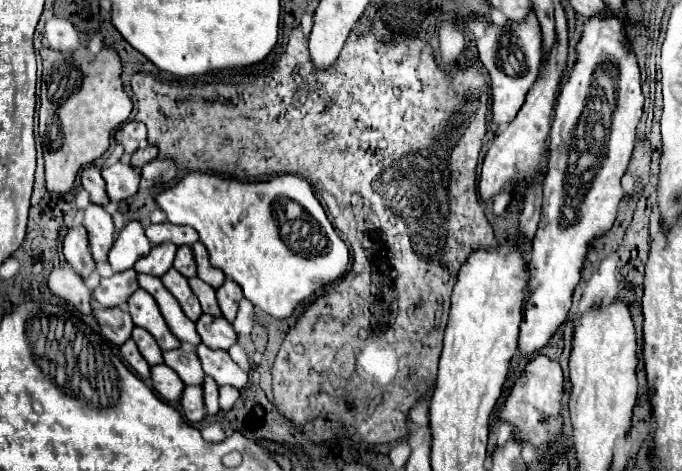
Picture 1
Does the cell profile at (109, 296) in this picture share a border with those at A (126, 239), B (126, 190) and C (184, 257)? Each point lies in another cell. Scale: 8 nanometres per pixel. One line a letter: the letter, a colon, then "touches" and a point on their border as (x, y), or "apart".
A: touches (124, 270)
B: apart
C: apart

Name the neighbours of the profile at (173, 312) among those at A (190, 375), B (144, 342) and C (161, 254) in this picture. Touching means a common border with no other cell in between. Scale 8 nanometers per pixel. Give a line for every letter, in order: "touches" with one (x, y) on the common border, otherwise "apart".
A: touches (188, 345)
B: apart
C: touches (149, 274)

